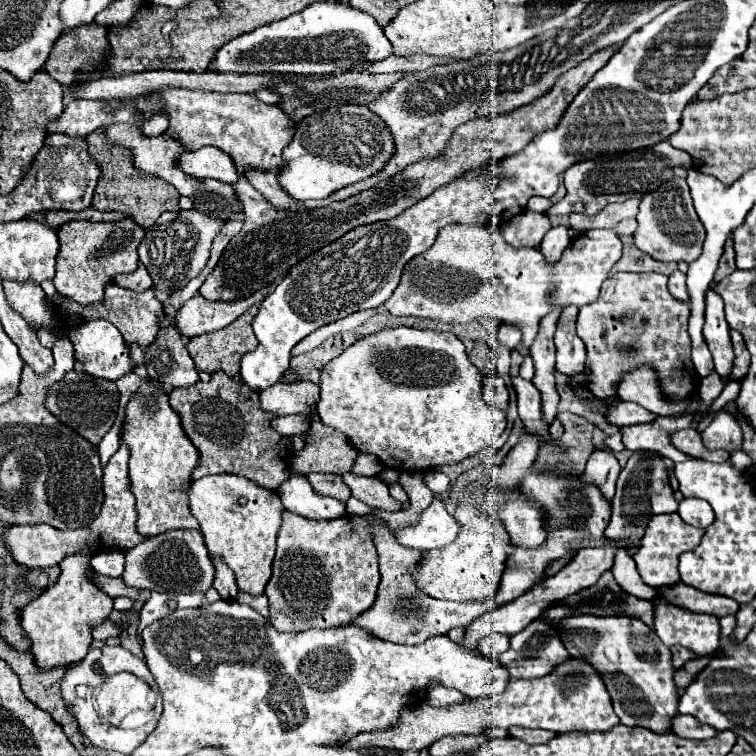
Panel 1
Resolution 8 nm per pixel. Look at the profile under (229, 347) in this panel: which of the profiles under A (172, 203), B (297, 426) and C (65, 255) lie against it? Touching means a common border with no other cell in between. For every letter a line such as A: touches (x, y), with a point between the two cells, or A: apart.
A: apart
B: apart
C: apart

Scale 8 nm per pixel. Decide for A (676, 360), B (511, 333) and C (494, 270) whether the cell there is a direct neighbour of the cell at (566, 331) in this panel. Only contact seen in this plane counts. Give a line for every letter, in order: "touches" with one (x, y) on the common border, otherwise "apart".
A: touches (582, 339)
B: apart
C: touches (570, 305)

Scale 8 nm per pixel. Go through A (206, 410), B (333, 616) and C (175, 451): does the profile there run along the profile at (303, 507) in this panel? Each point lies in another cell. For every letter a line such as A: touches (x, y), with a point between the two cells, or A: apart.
A: touches (282, 482)
B: touches (310, 518)
C: apart

